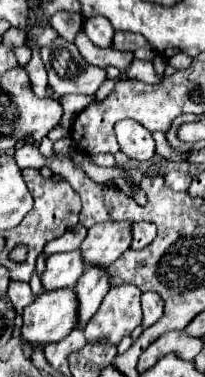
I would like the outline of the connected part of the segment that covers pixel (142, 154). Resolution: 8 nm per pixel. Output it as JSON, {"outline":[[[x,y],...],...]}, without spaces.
{"outline":[[[120,120],[116,124],[116,138],[128,158],[148,160],[154,156],[154,138],[136,120]]]}

